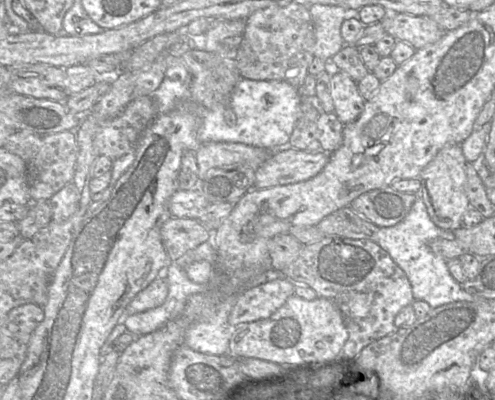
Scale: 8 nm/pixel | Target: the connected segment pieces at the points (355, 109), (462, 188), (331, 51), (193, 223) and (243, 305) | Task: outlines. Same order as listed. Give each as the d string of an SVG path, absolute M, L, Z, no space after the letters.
M338 70L330 77L330 94L334 113L343 124L354 122L361 115L366 100L361 96L357 82Z
M448 144L420 172L421 183L419 196L436 226L447 231L454 231L462 226L462 216L470 207L466 193L466 159L460 144Z
M312 4L308 9L315 27L314 57L330 61L346 45L341 36L341 25L353 12L324 4Z
M171 217L162 225L160 234L170 261L179 259L212 237L212 232L197 219L176 217Z
M281 277L236 294L228 316L231 327L270 317L294 294L295 284Z

